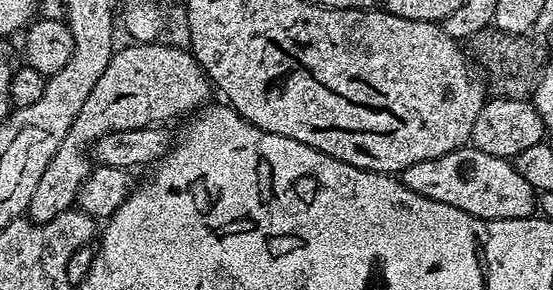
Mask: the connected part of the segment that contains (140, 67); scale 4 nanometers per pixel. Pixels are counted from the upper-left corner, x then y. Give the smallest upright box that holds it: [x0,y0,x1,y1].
[26,42,214,224]

